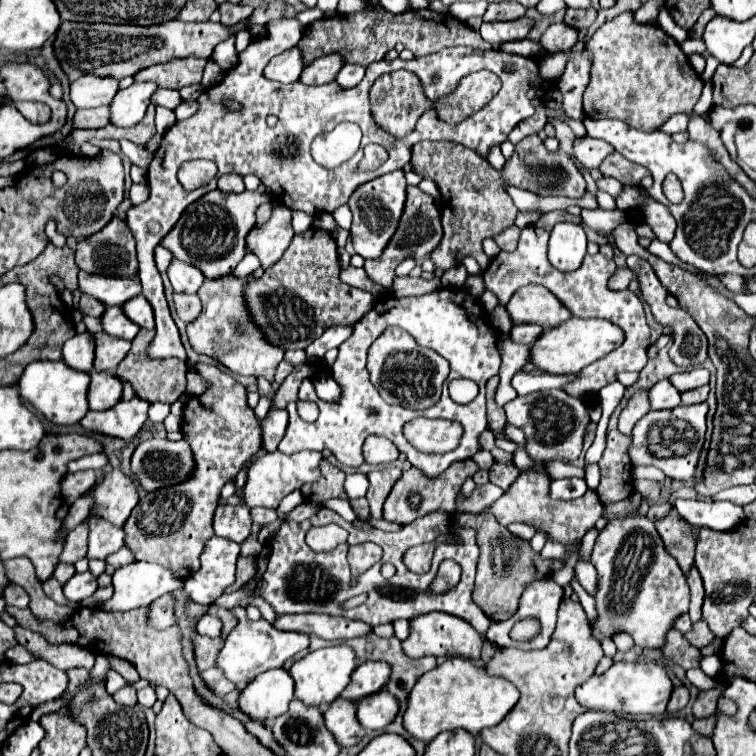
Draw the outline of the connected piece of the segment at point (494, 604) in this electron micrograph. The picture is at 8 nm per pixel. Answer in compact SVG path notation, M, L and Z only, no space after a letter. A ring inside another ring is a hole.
M482 510L480 514L458 514L454 516L458 524L476 528L478 544L480 544L480 560L478 560L478 574L476 574L476 588L474 588L474 602L482 608L482 612L492 622L508 620L518 610L518 600L524 588L534 582L548 578L552 574L552 560L542 558L538 552L530 548L530 542L514 536L506 526L500 526L490 510ZM516 588L516 596L514 596Z

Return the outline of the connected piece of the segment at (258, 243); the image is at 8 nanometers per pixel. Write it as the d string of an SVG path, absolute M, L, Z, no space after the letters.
M274 200L268 222L254 226L246 236L246 248L258 256L262 268L270 268L280 260L280 256L292 242L292 236L292 214L284 204Z

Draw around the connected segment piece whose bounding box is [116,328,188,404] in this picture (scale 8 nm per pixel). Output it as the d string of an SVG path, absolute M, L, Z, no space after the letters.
M140 328L136 338L132 340L132 348L130 348L128 356L118 364L116 376L126 380L132 386L134 394L138 398L142 398L142 400L174 404L186 392L188 362L186 360L178 360L178 358L148 358L148 346L150 346L152 338L154 338L154 330Z

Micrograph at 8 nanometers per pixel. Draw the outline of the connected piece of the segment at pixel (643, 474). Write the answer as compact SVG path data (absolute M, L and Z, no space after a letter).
M652 466L634 468L634 470L632 470L632 476L634 476L634 478L646 478L646 480L658 480L658 482L662 482L662 480L666 478L664 472L660 472L658 468L652 468Z

